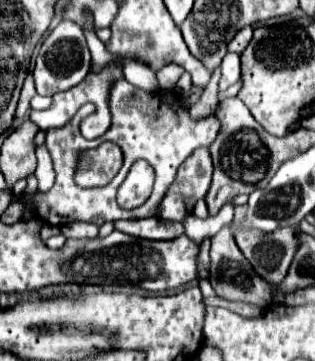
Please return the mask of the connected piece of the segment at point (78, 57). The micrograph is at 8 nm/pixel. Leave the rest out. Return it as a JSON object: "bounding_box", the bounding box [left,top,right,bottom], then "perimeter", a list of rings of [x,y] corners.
{"bounding_box":[33,20,91,96],"perimeter":[[[67,20],[59,22],[59,26],[45,38],[45,42],[39,50],[39,56],[37,56],[37,64],[33,70],[37,94],[53,96],[57,92],[77,86],[89,74],[89,66],[91,66],[91,56],[89,56],[89,48],[87,48],[83,30],[75,22],[67,22]]]}

